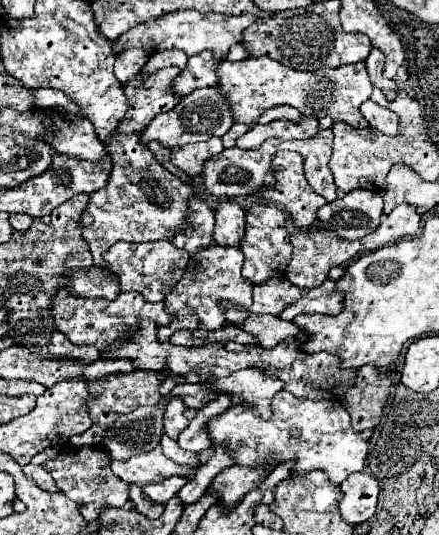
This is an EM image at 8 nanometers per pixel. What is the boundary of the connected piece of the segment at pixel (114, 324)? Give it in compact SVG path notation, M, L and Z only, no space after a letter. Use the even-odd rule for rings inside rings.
M59 289L59 293L53 297L53 307L51 307L53 319L57 329L73 343L73 345L91 345L97 351L105 351L111 347L121 347L127 343L137 331L139 331L139 321L155 321L157 327L165 327L173 321L173 313L167 311L165 303L149 303L143 299L141 293L119 293L113 301L109 299L83 299L83 297L73 297L65 289Z

